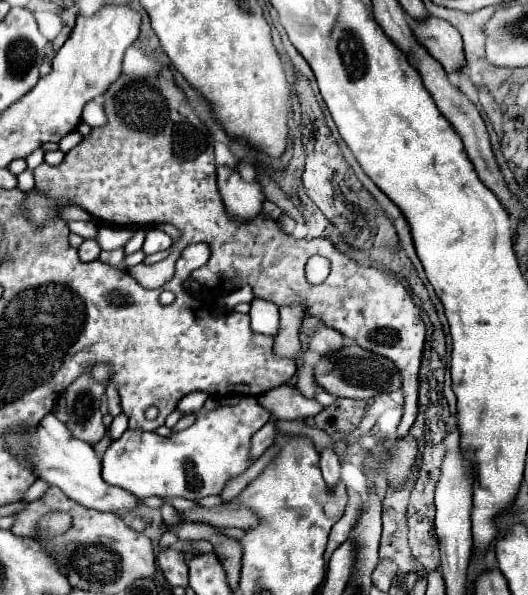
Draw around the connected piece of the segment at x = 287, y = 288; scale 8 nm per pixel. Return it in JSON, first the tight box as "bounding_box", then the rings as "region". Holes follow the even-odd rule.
{"bounding_box":[35,67,425,437],"region":[[[165,67],[157,75],[121,75],[105,93],[105,115],[107,123],[103,127],[93,127],[83,141],[73,147],[63,159],[61,165],[51,167],[47,163],[39,165],[35,173],[37,191],[53,199],[69,199],[97,219],[107,221],[109,225],[153,225],[153,223],[171,223],[181,231],[181,239],[173,245],[173,251],[167,259],[145,265],[139,263],[129,269],[129,273],[147,289],[163,287],[175,271],[175,261],[181,251],[193,243],[207,243],[211,247],[209,261],[191,273],[201,285],[205,285],[215,295],[225,295],[243,285],[251,285],[255,297],[267,299],[279,307],[285,305],[303,305],[309,317],[317,317],[323,325],[337,329],[347,335],[351,341],[361,345],[367,351],[387,357],[399,369],[403,383],[401,391],[405,395],[403,417],[397,427],[397,437],[405,437],[417,417],[417,389],[419,389],[419,367],[425,343],[425,325],[417,305],[411,301],[407,289],[389,273],[375,267],[363,267],[339,253],[329,239],[293,239],[285,235],[275,221],[265,219],[263,215],[255,217],[251,223],[235,223],[221,203],[217,191],[217,181],[213,179],[213,137],[205,123],[191,111],[185,101],[183,91],[175,85],[173,73]],[[311,255],[323,255],[331,261],[331,273],[321,285],[309,285],[305,279],[305,263]]]}

